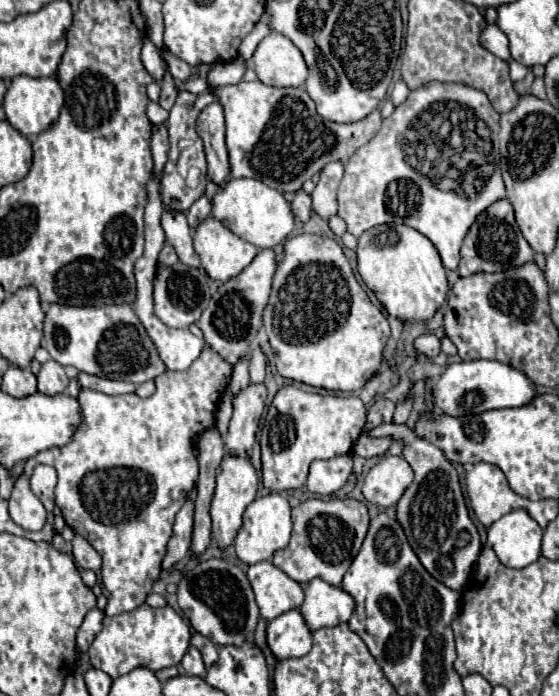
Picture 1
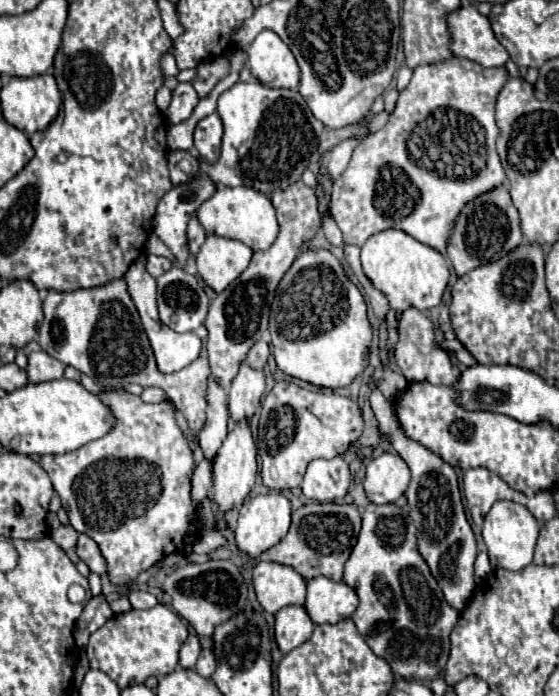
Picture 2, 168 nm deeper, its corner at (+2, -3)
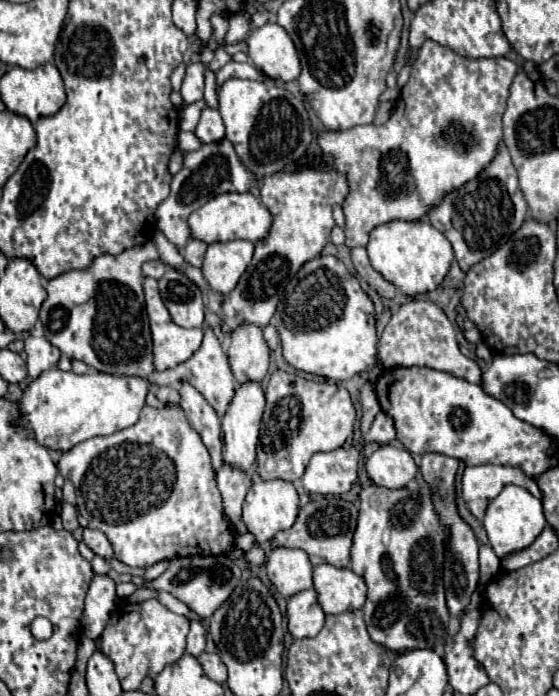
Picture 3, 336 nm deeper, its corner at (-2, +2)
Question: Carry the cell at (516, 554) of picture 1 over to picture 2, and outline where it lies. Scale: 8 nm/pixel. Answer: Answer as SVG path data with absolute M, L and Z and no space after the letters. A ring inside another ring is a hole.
M495 501L491 511L485 515L483 523L483 541L489 551L491 565L495 569L509 569L509 571L521 571L533 561L533 549L539 535L539 523L531 515L531 511L515 501Z

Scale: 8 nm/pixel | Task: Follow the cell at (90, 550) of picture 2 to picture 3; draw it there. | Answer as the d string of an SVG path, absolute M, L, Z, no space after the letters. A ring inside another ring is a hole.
M85 528L85 532L83 532L83 542L85 542L97 556L101 556L101 558L105 558L105 560L113 560L113 558L115 558L115 556L113 556L113 548L111 548L111 544L109 544L109 540L107 540L107 536L105 536L103 532Z

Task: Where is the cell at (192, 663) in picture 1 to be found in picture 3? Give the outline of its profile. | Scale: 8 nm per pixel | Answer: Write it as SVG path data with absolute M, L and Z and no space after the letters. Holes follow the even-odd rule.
M199 620L191 622L191 630L187 634L187 654L191 656L199 656L205 650L205 642L207 642L207 630Z

